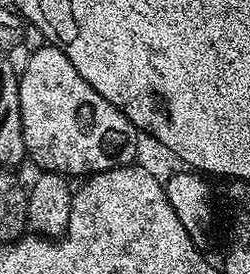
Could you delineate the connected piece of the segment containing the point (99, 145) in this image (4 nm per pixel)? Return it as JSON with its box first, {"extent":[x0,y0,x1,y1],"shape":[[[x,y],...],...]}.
{"extent":[19,46,136,178],"shape":[[[45,46],[27,57],[24,72],[19,73],[20,113],[22,114],[22,134],[24,135],[24,151],[27,159],[37,164],[37,169],[45,172],[59,172],[69,178],[89,177],[96,172],[105,172],[121,168],[133,163],[136,159],[135,138],[136,127],[127,120],[78,70],[74,70],[74,62],[62,54],[60,48]]]}

